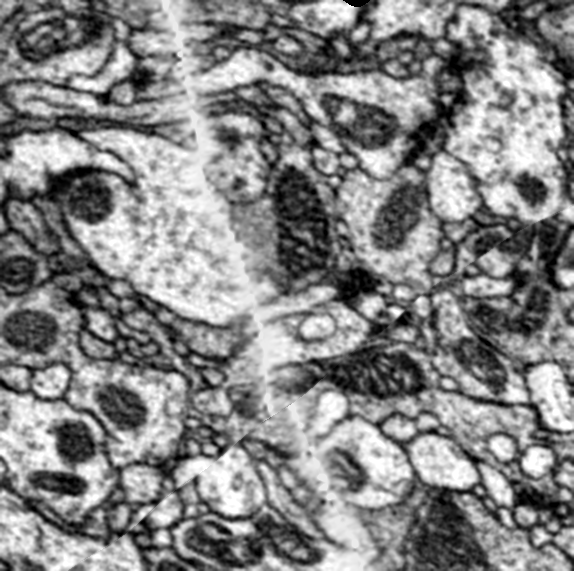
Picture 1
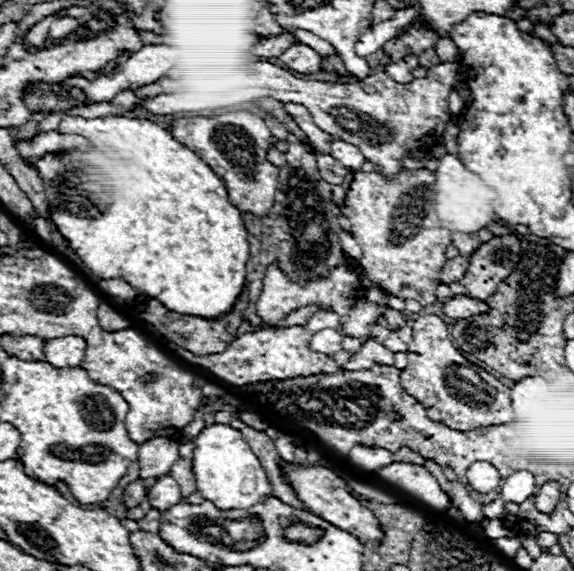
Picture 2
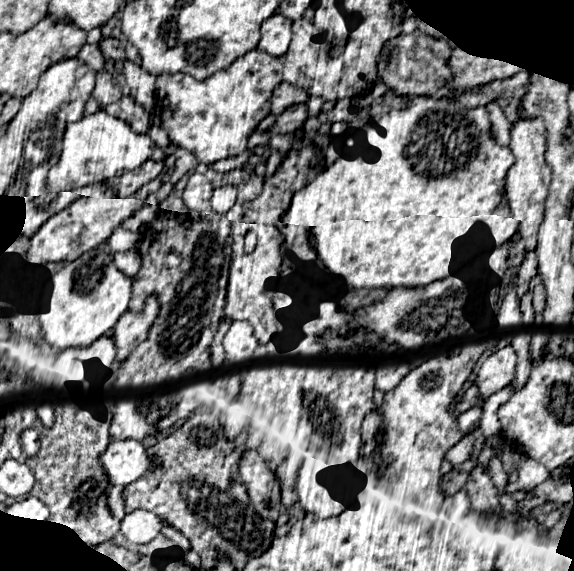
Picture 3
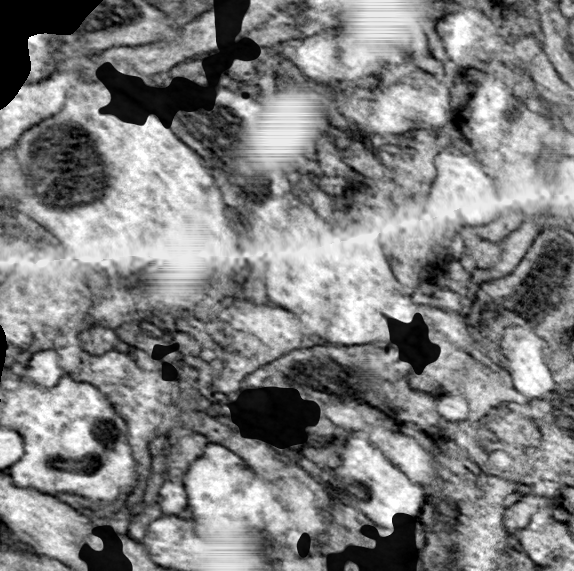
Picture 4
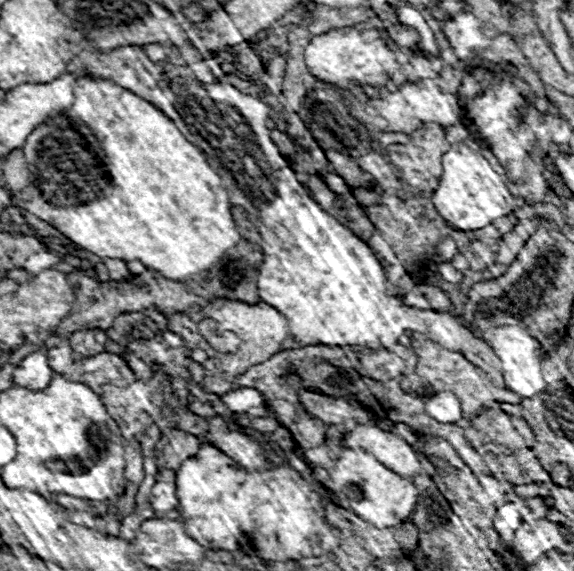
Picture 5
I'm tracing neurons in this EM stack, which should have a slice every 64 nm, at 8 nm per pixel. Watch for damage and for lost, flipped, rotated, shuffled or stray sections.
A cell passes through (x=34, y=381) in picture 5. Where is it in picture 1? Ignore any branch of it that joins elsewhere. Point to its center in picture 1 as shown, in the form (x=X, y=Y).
(x=52, y=384)

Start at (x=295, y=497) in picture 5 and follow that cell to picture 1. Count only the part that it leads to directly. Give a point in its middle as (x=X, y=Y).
(x=226, y=480)

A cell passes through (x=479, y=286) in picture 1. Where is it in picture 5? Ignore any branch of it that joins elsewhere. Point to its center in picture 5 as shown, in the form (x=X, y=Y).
(x=425, y=297)

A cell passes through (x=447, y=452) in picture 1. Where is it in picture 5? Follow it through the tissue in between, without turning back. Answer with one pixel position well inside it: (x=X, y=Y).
(x=398, y=456)

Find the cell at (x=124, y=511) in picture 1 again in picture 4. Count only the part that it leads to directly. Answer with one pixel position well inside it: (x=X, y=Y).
(x=120, y=523)

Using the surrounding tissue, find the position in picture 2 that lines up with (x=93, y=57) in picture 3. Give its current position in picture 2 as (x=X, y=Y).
(x=146, y=515)

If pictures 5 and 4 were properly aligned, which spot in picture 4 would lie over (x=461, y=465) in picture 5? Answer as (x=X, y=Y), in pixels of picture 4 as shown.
(x=469, y=464)

